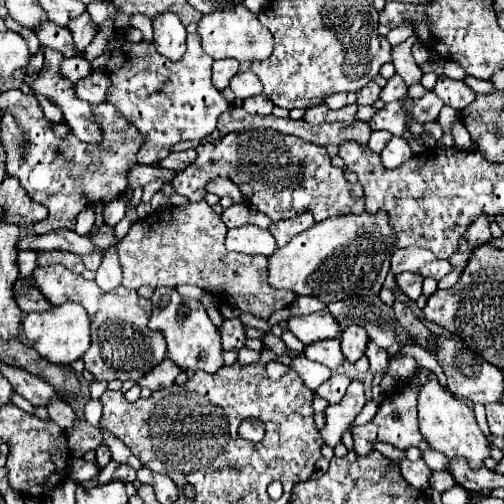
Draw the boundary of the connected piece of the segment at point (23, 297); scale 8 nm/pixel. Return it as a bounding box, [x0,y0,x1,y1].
[13,276,51,314]

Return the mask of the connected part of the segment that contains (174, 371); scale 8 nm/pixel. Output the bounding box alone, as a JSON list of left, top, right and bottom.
[137,358,183,390]

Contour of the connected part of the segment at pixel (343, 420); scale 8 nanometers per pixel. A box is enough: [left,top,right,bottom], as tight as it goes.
[321,380,365,446]

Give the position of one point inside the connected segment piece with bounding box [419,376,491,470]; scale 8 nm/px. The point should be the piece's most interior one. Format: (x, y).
(446, 423)

